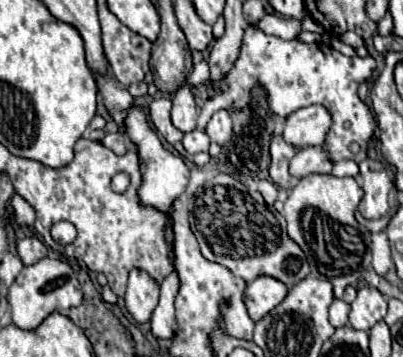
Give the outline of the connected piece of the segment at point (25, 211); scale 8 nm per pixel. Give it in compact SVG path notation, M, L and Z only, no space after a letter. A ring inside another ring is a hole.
M14 193L14 195L12 195L12 207L14 207L14 213L16 213L16 221L18 221L20 225L32 227L34 219L36 219L32 205L30 205L24 197L20 197L18 193Z

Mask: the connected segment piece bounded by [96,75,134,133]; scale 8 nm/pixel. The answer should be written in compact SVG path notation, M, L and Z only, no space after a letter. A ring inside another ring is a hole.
M96 75L96 79L102 83L102 93L104 93L104 101L106 101L106 107L108 107L108 111L110 111L110 115L112 115L112 119L120 125L120 131L124 133L124 117L126 117L126 111L128 111L128 107L132 105L132 95L126 91L126 89L122 89L120 85L118 85L118 81L114 79L114 77L98 77Z

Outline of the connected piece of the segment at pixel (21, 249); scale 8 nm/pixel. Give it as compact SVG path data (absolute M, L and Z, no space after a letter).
M26 237L18 241L18 255L24 265L32 265L48 255L48 247L38 237Z

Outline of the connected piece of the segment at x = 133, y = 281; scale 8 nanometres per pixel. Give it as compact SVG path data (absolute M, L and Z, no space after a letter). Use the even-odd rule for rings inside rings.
M132 269L126 289L126 307L138 323L150 321L154 307L158 305L158 283L142 269Z

